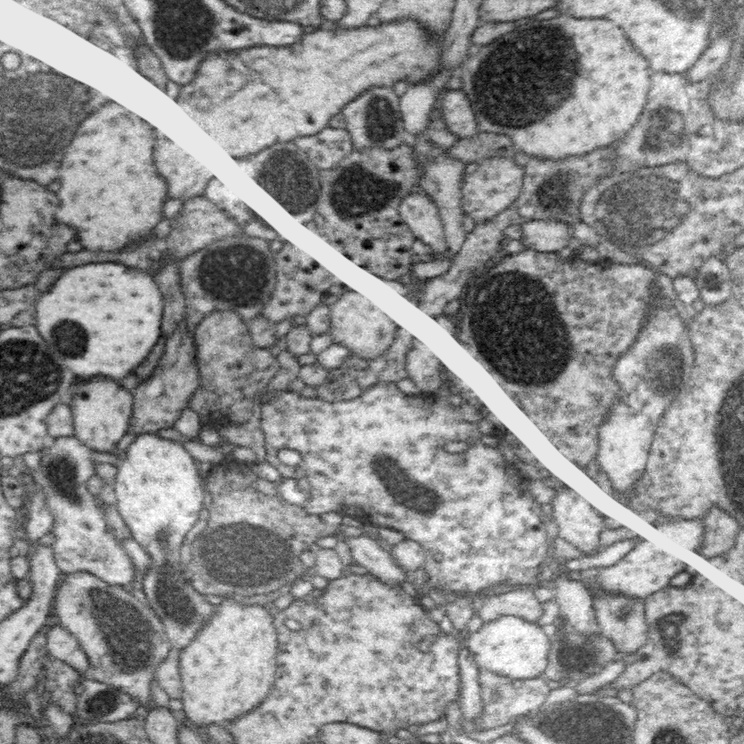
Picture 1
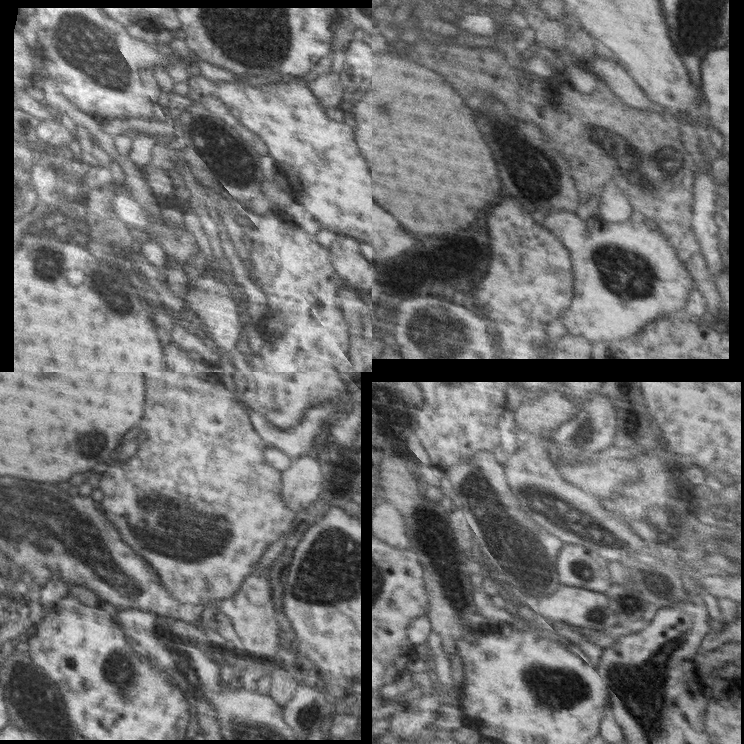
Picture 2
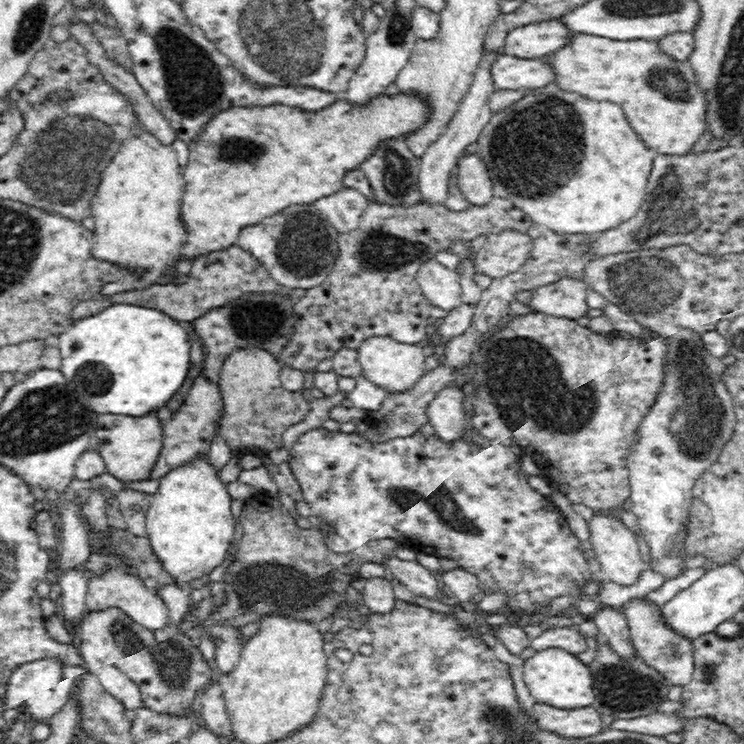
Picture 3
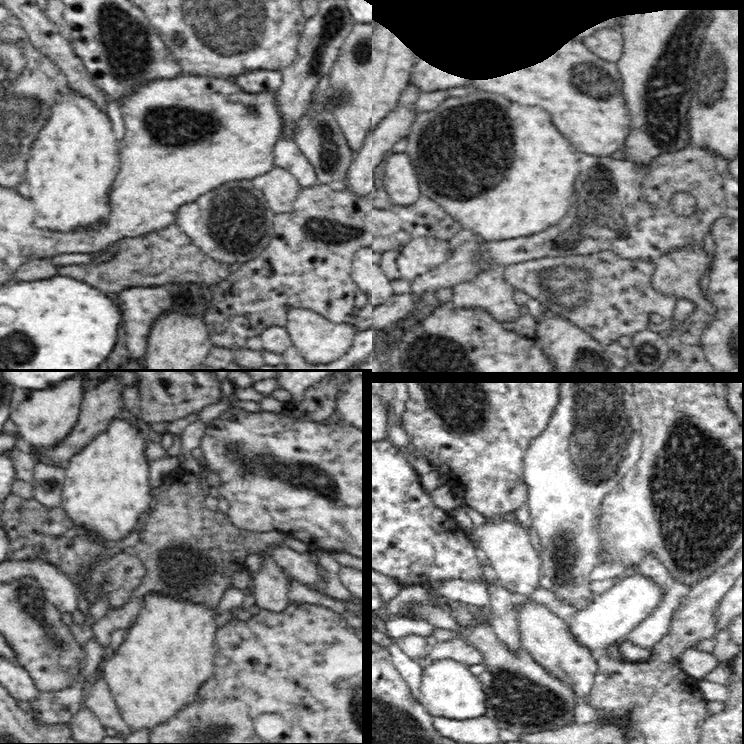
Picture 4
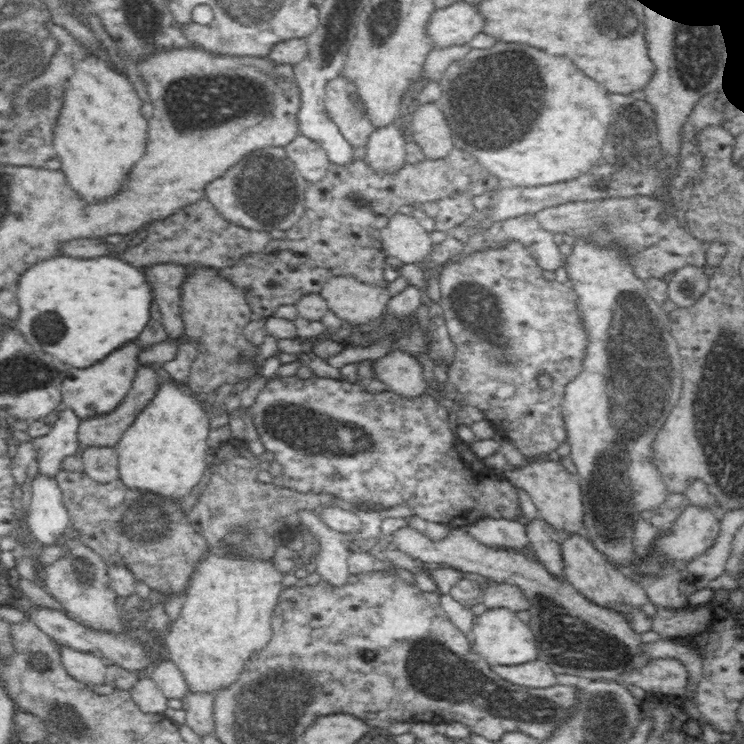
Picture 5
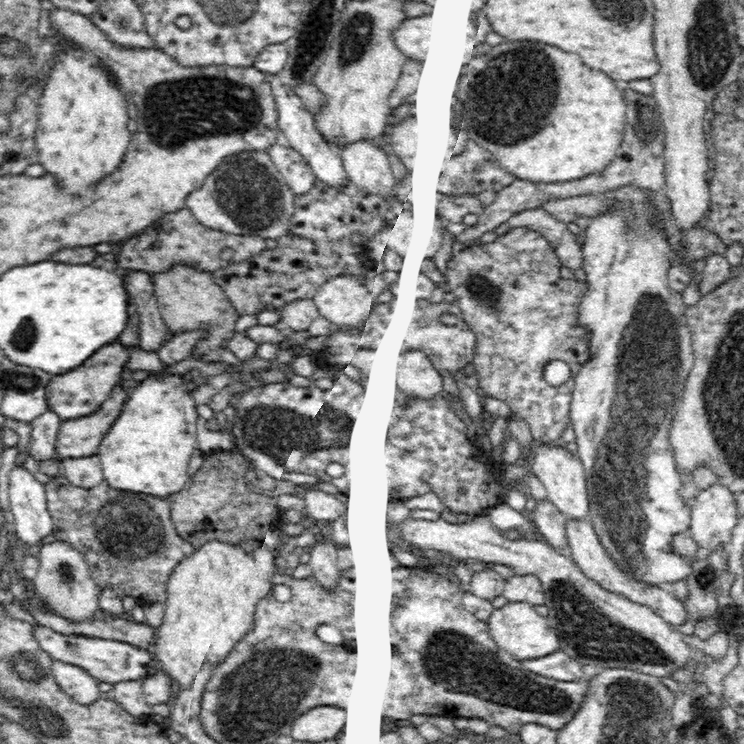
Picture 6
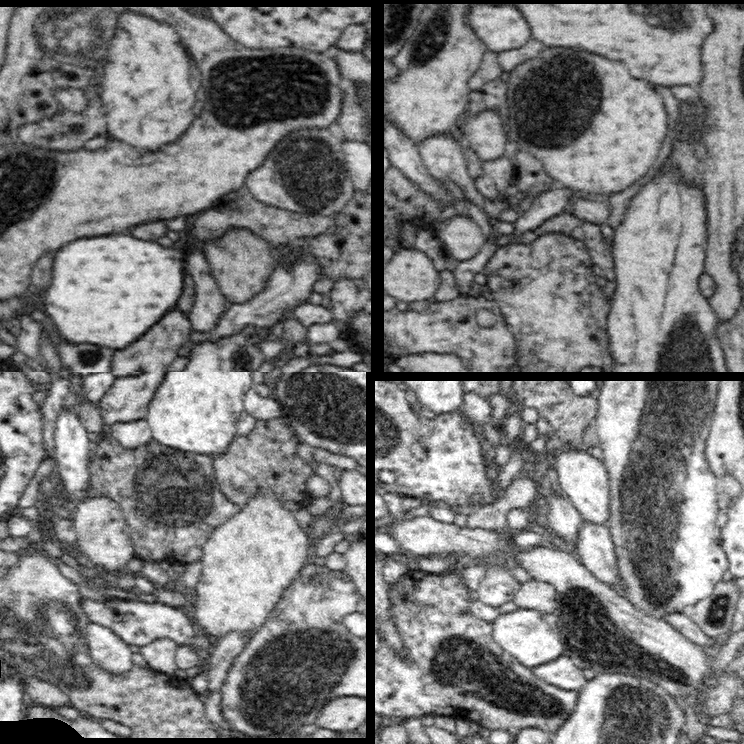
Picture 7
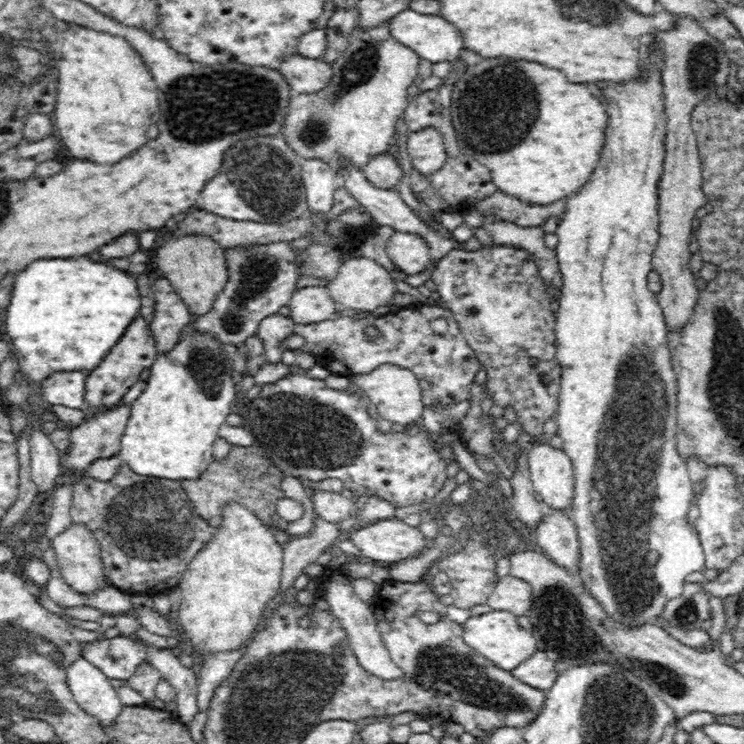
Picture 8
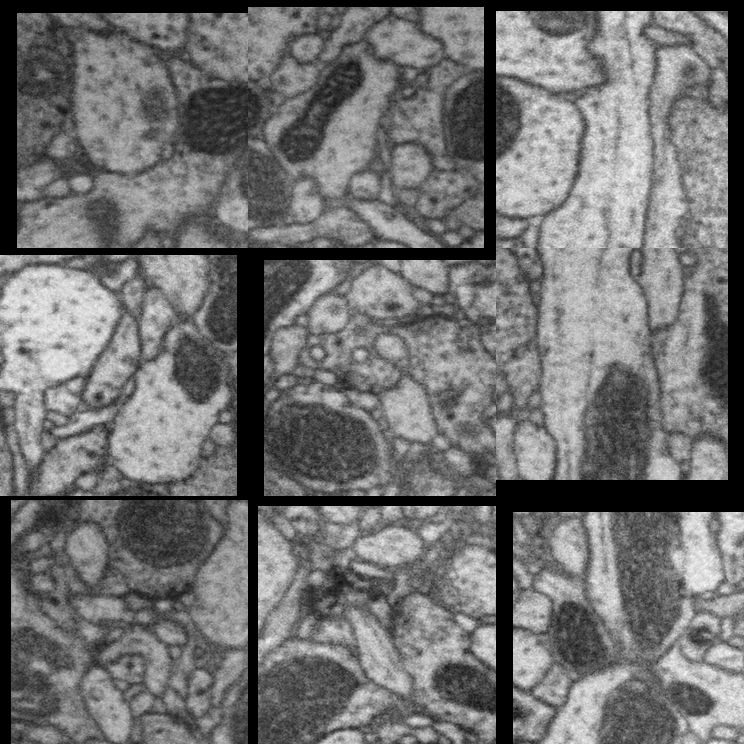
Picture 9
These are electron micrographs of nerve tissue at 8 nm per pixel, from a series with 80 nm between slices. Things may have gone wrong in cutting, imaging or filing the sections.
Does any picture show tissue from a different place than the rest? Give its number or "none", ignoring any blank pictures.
2

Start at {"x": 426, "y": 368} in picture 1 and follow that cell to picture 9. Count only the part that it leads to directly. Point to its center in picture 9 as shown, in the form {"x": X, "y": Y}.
{"x": 408, "y": 411}

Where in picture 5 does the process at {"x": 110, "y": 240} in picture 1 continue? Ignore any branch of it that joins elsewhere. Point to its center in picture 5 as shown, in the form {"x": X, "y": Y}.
{"x": 101, "y": 136}

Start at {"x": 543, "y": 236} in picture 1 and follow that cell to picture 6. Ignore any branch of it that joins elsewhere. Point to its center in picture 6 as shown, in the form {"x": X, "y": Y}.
{"x": 556, "y": 232}

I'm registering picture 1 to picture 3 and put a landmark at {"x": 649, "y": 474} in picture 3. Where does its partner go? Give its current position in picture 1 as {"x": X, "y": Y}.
{"x": 615, "y": 422}

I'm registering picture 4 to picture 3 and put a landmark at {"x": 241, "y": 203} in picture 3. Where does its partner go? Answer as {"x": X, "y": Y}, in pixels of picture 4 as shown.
{"x": 174, "y": 178}

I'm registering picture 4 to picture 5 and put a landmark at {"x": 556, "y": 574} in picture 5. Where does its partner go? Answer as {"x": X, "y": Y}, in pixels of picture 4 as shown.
{"x": 507, "y": 630}

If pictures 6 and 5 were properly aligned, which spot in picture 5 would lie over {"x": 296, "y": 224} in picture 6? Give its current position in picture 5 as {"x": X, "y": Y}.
{"x": 311, "y": 216}

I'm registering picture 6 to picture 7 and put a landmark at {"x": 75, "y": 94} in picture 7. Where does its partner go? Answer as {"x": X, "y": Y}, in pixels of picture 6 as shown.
{"x": 11, "y": 123}

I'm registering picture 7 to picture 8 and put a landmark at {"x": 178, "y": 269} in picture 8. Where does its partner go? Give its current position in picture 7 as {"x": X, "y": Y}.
{"x": 218, "y": 253}

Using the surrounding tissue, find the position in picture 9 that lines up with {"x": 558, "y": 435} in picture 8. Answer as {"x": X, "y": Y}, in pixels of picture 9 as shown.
{"x": 542, "y": 419}

